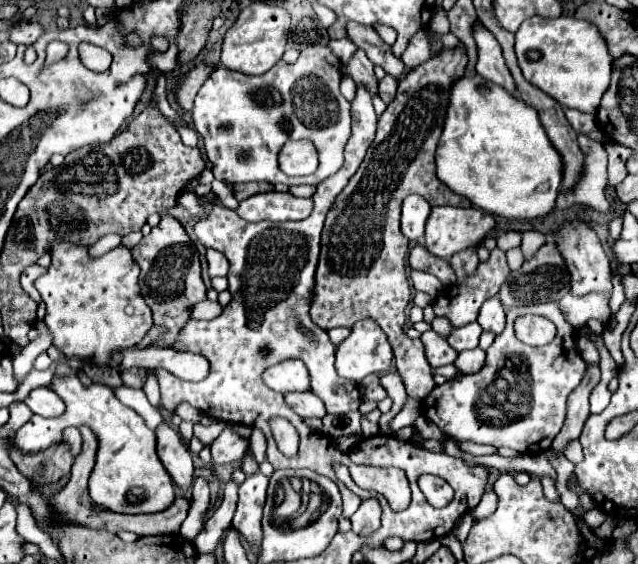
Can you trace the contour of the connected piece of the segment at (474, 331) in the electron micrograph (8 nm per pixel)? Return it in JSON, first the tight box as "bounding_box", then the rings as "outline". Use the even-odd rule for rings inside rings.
{"bounding_box":[447,323,481,351],"outline":[[[471,323],[471,325],[463,325],[457,327],[449,333],[447,341],[455,351],[467,351],[467,349],[475,349],[479,345],[479,335],[481,335],[481,327],[479,323]]]}

